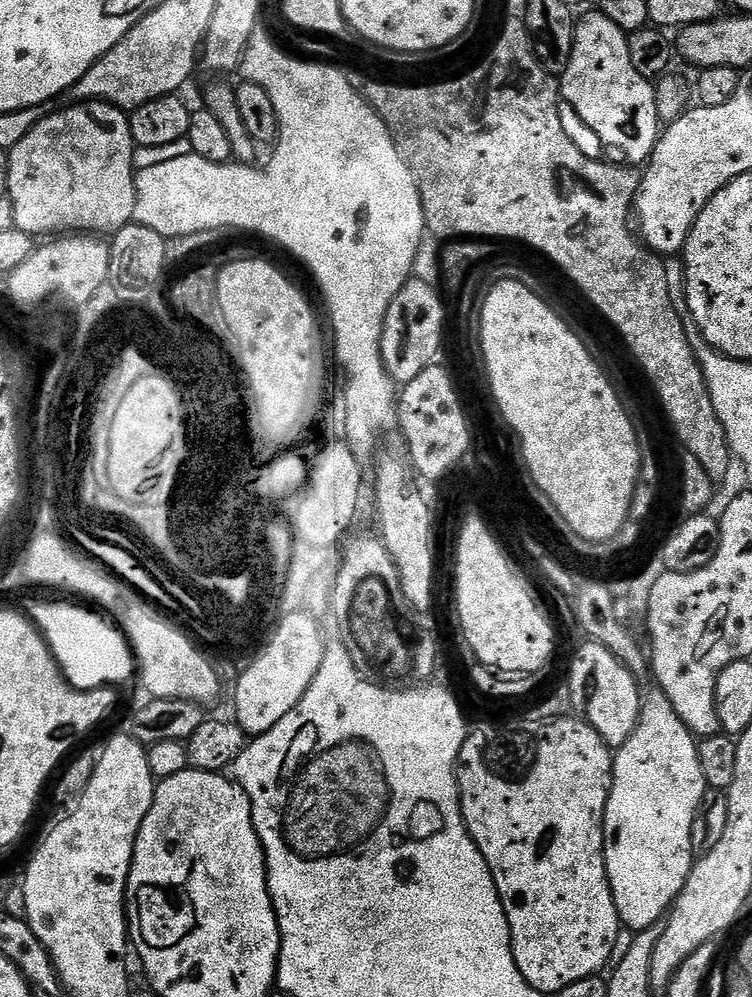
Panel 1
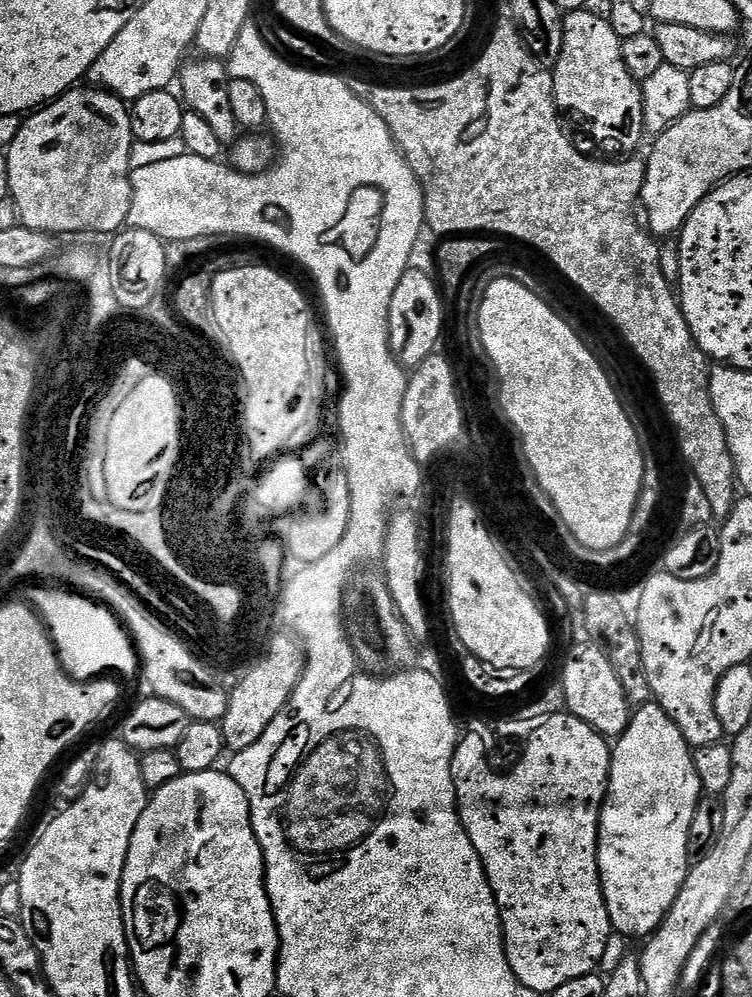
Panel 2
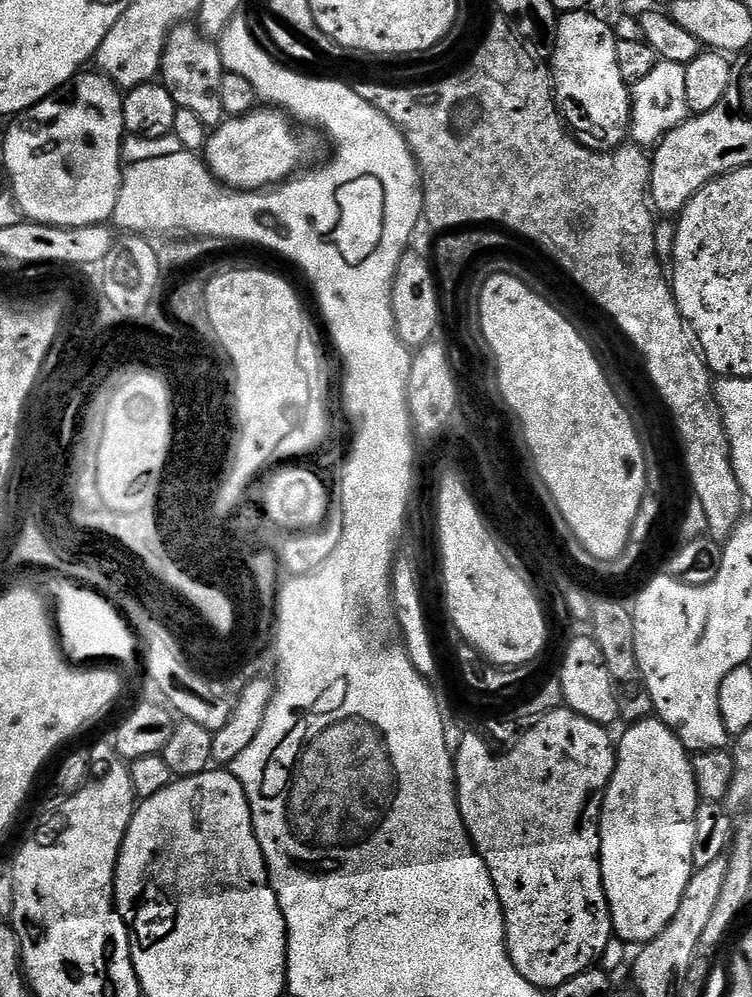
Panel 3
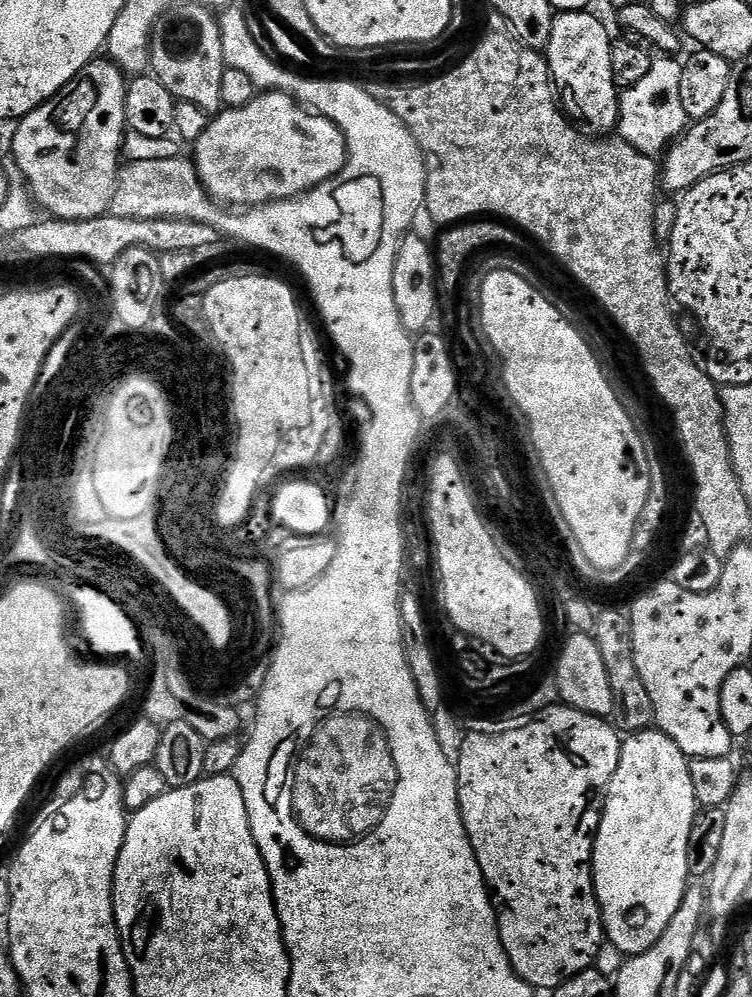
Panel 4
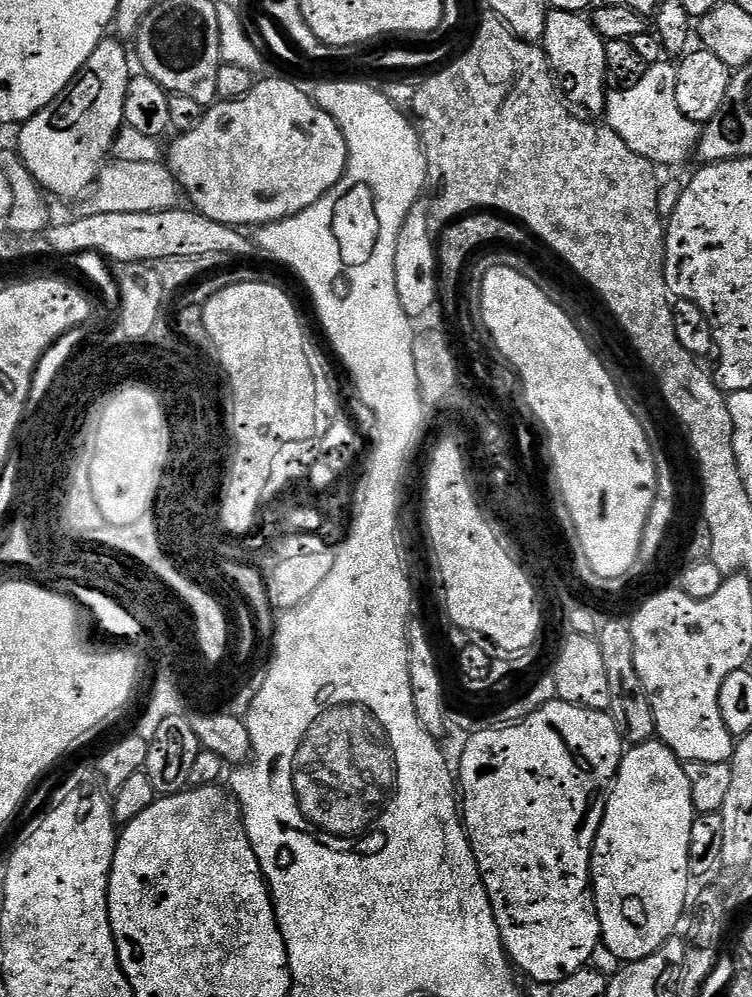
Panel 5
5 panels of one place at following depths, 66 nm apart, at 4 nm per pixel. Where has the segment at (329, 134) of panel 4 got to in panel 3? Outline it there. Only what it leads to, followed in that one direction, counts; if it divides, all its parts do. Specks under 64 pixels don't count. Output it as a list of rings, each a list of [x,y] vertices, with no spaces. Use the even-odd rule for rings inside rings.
[[[260,106],[245,116],[225,119],[207,137],[208,169],[221,184],[246,192],[282,184],[307,165],[304,163],[308,160],[308,144],[296,133],[295,127],[297,125],[285,113],[271,106]]]

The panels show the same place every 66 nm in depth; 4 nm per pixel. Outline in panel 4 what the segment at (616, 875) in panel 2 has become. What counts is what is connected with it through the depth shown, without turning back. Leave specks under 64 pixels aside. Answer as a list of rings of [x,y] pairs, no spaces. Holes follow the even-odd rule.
[[[649,730],[631,733],[621,743],[618,770],[604,798],[604,813],[596,831],[592,851],[592,881],[600,903],[600,917],[604,923],[606,940],[613,943],[625,957],[637,956],[670,926],[670,918],[678,914],[684,893],[690,887],[686,850],[690,846],[690,830],[698,805],[694,798],[694,782],[690,782],[689,757],[674,746],[664,732]]]

